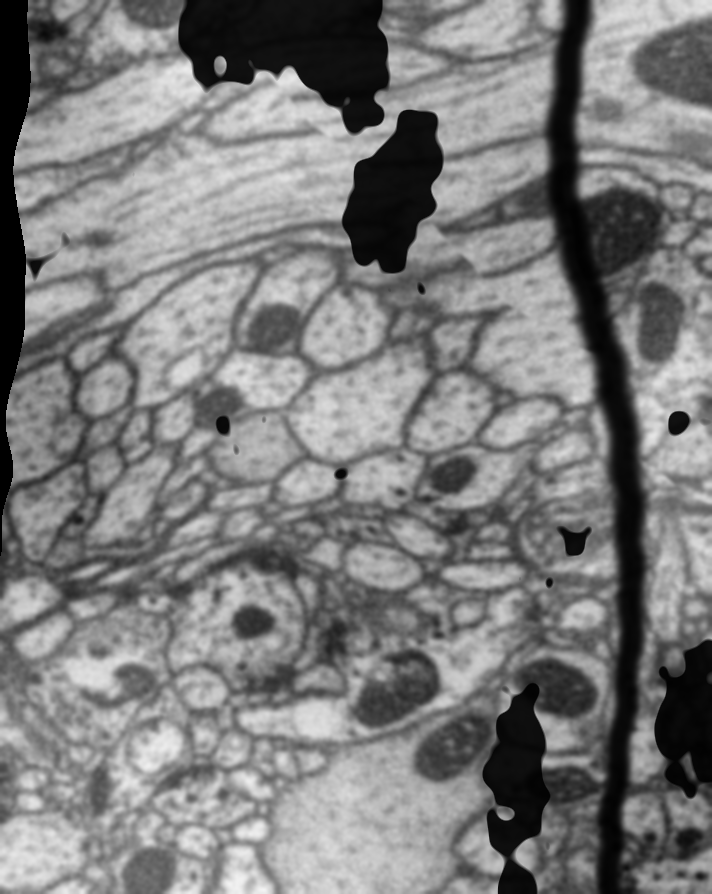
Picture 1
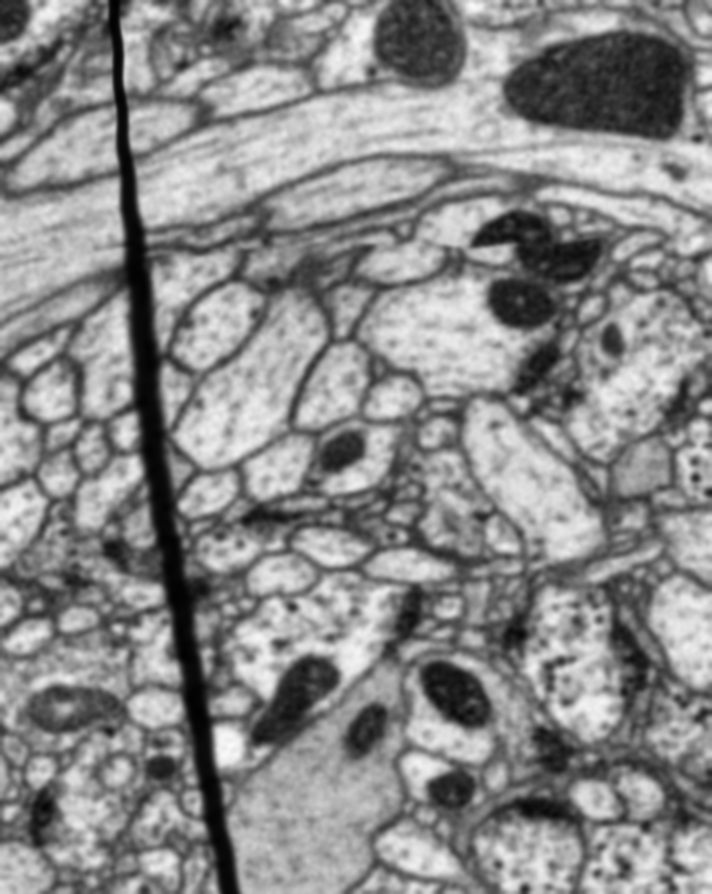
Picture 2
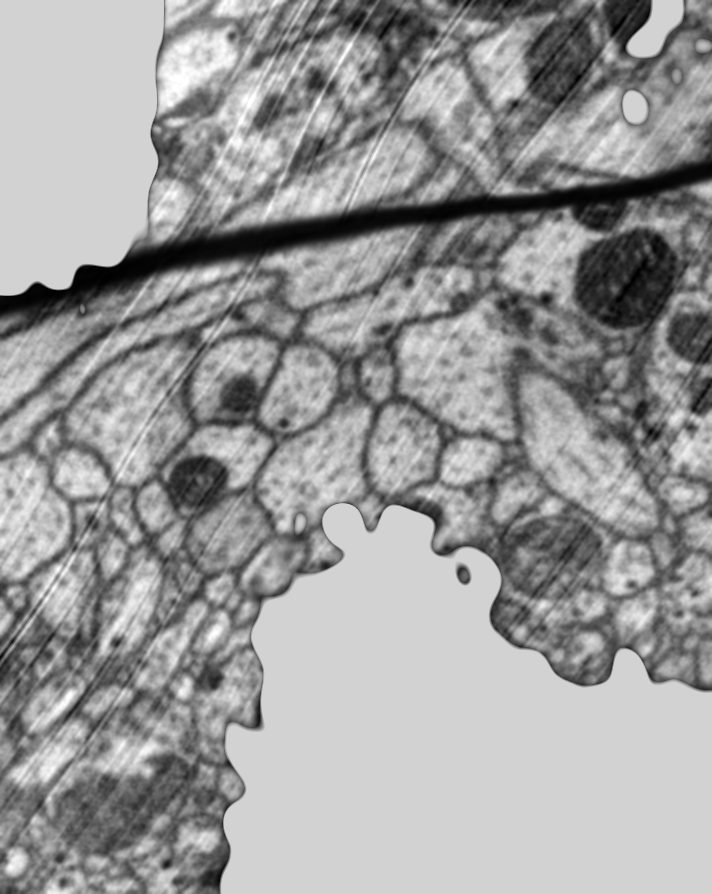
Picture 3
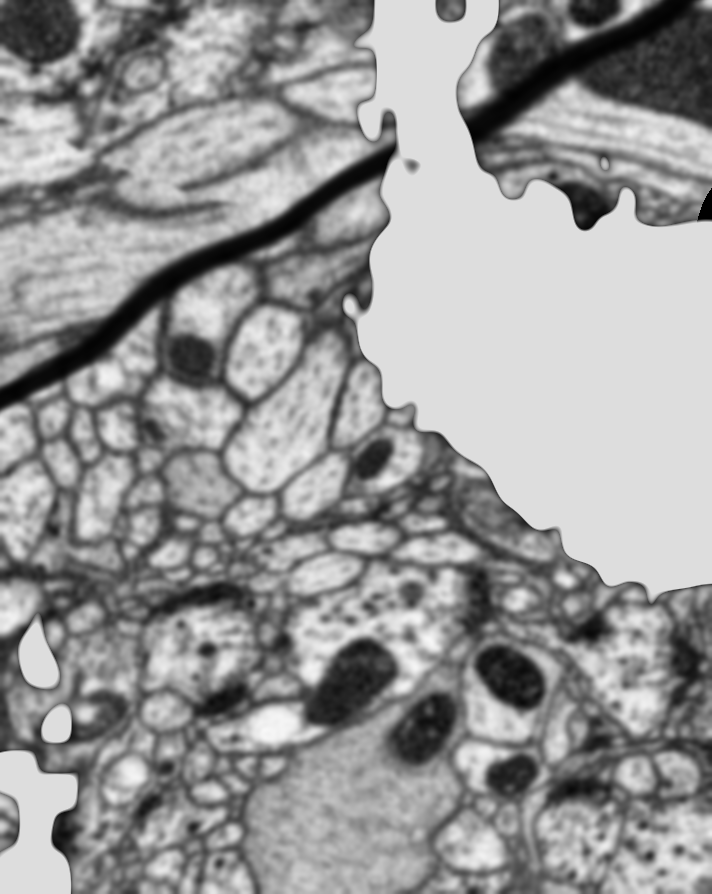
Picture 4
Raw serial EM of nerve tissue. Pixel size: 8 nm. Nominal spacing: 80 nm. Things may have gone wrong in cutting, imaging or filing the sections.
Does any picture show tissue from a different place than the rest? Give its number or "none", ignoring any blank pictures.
none

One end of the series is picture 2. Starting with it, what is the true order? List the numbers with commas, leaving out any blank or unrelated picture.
2, 4, 1, 3

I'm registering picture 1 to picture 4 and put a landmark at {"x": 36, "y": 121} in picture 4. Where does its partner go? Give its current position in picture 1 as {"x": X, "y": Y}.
{"x": 153, "y": 86}

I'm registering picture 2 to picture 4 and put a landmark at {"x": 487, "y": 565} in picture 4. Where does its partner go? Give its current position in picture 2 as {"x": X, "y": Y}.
{"x": 425, "y": 577}

